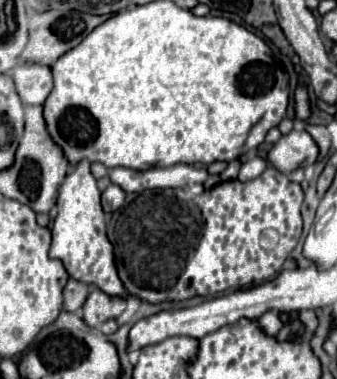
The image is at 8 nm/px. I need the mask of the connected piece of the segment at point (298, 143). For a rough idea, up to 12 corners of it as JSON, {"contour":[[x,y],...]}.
{"contour":[[308,131],[282,135],[268,161],[282,173],[314,165],[320,147]]}

